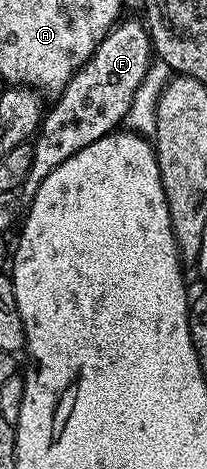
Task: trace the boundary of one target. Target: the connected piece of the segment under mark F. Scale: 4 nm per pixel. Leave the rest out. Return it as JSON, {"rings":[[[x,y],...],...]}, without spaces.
{"rings":[[[124,17],[115,23],[110,32],[95,49],[94,56],[73,76],[63,93],[58,95],[55,107],[48,109],[43,121],[33,138],[35,155],[29,168],[29,176],[21,187],[24,199],[30,200],[37,188],[69,156],[81,148],[89,148],[107,134],[118,131],[124,125],[133,96],[145,80],[145,72],[153,61],[151,35],[144,23],[135,18]]]}

